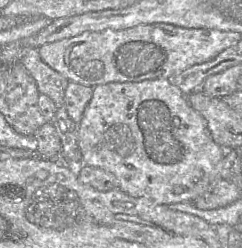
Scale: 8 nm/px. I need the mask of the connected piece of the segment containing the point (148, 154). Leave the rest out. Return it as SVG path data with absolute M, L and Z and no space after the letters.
M149 79L149 80L144 80L140 82L111 82L111 83L101 84L101 85L97 85L93 87L92 98L84 110L80 123L77 124L77 135L78 135L78 146L81 153L81 164L89 165L92 167L98 167L112 173L116 177L117 188L119 188L126 194L132 197L145 197L163 205L170 205L170 204L179 203L179 202L191 203L196 198L198 198L203 193L205 193L207 189L209 188L210 183L213 180L213 171L216 169L217 165L223 159L226 152L226 150L223 147L219 146L218 144L214 142L211 136L211 133L208 129L207 121L189 104L186 96L181 92L181 90L177 88L175 85L173 85L167 79Z

